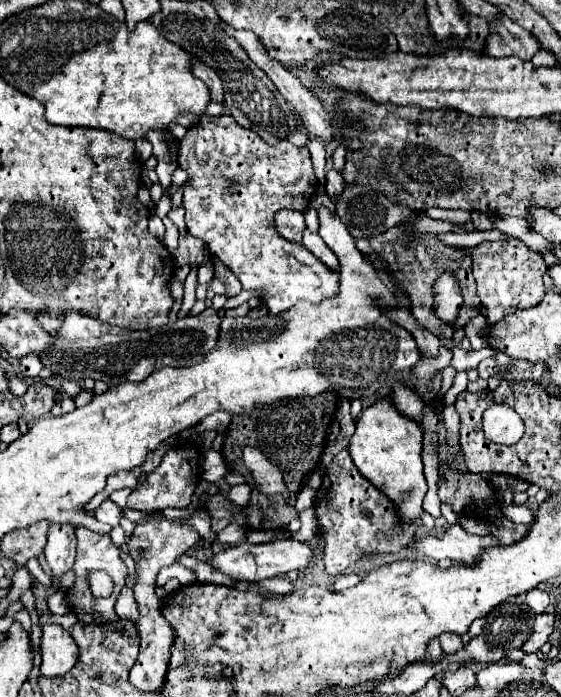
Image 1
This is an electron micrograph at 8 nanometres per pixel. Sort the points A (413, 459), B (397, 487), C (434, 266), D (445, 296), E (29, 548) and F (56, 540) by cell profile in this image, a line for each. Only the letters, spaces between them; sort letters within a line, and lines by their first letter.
A B
C
D
E
F

